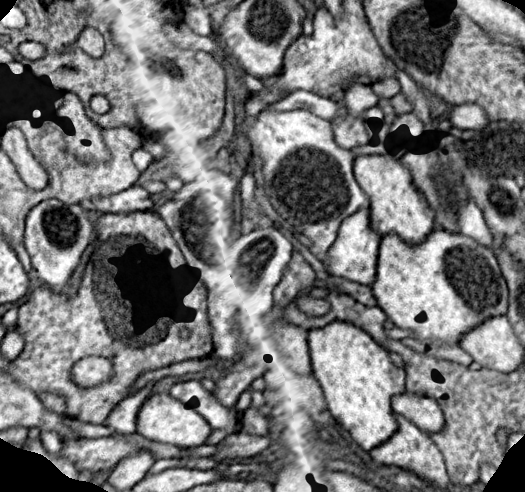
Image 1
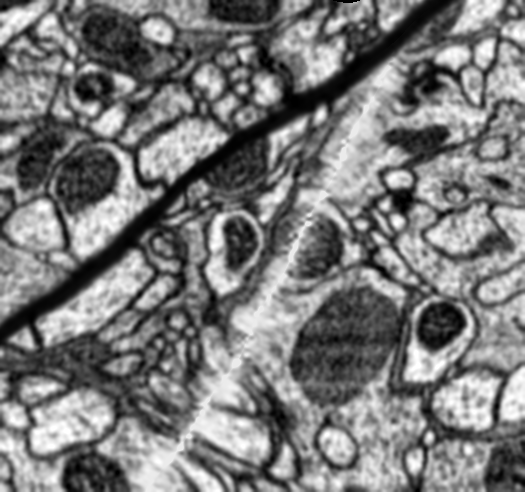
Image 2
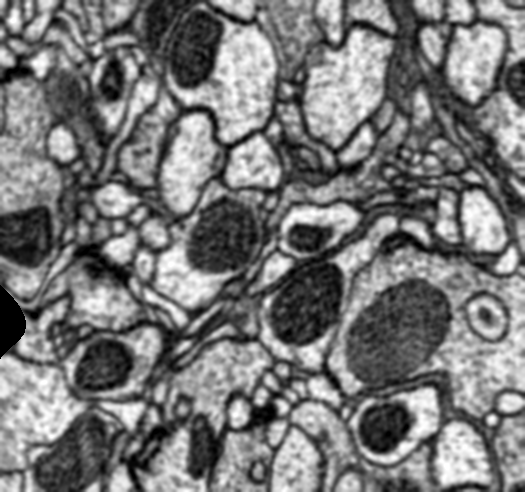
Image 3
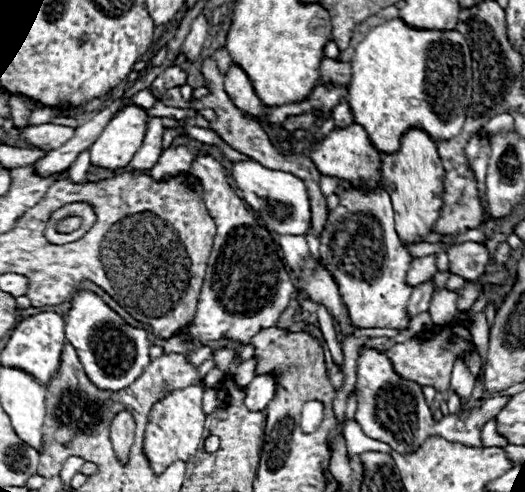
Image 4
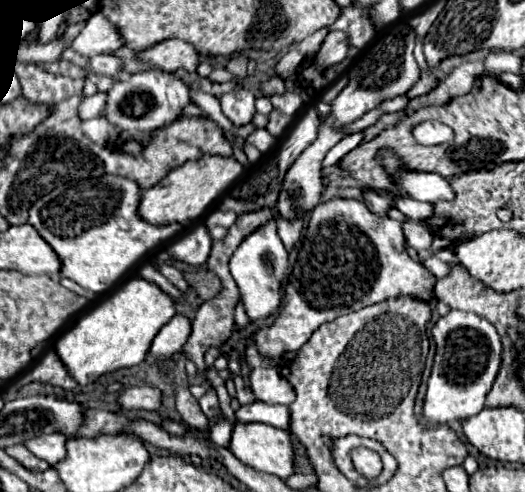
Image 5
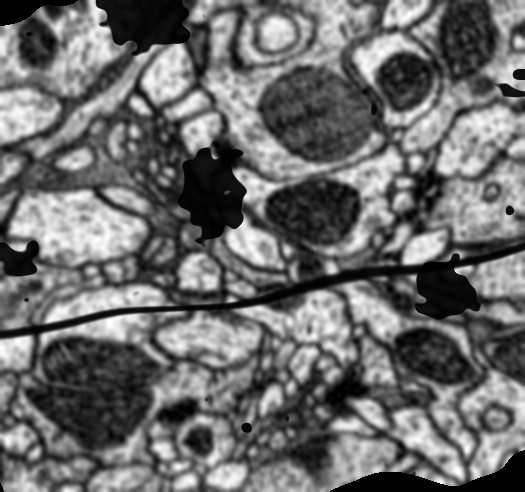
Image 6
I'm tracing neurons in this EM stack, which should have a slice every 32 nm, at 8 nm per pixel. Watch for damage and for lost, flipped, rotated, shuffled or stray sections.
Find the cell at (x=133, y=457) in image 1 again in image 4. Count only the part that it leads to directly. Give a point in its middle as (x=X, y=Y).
(x=47, y=135)

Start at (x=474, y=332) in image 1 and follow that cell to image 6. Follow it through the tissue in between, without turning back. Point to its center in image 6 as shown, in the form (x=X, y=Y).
(x=9, y=343)

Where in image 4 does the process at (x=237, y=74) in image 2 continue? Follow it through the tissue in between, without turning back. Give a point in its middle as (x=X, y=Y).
(x=467, y=293)

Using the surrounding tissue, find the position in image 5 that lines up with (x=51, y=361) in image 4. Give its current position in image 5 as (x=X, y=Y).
(x=510, y=412)

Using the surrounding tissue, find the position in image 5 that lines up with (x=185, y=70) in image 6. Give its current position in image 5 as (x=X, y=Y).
(x=277, y=444)

